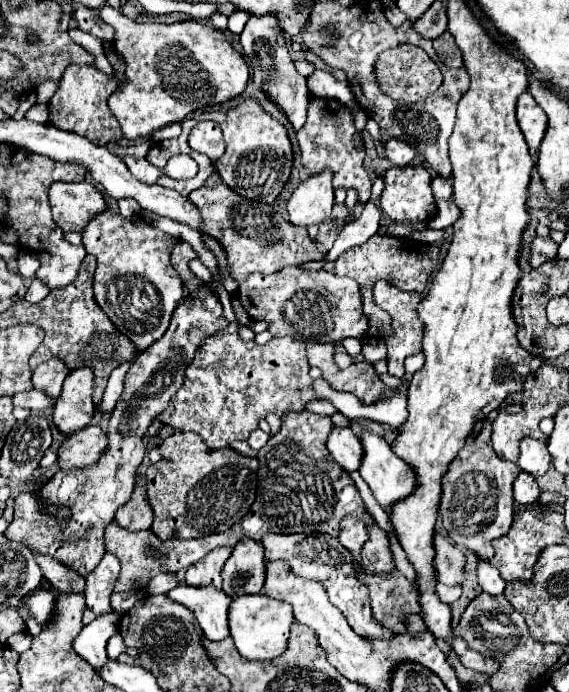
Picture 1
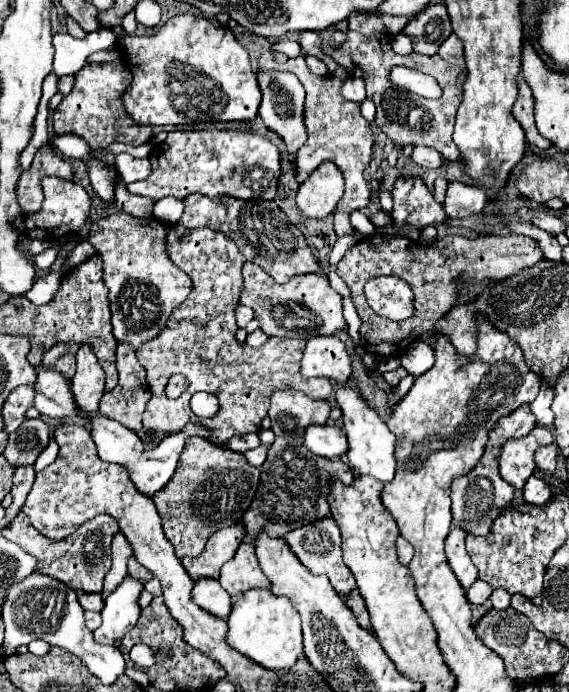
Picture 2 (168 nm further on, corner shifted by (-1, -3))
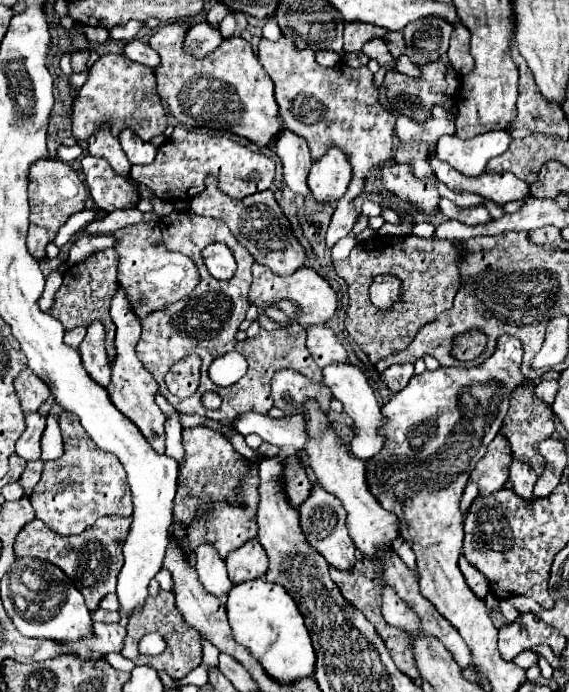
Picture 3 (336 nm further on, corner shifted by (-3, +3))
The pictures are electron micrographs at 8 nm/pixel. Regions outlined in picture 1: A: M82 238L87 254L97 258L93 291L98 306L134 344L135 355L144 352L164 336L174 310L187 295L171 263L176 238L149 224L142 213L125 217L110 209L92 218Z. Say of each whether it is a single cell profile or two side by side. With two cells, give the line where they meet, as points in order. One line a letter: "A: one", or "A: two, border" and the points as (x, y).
A: one

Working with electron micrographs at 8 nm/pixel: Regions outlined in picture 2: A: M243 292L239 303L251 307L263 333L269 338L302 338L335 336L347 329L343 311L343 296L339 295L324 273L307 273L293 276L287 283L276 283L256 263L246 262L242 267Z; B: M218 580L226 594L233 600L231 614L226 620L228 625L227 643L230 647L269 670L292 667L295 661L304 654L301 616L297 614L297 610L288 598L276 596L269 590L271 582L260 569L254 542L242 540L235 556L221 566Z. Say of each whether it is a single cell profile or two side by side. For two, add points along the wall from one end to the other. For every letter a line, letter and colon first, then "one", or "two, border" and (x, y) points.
A: one
B: two, border (268, 589), (251, 588), (233, 601)

